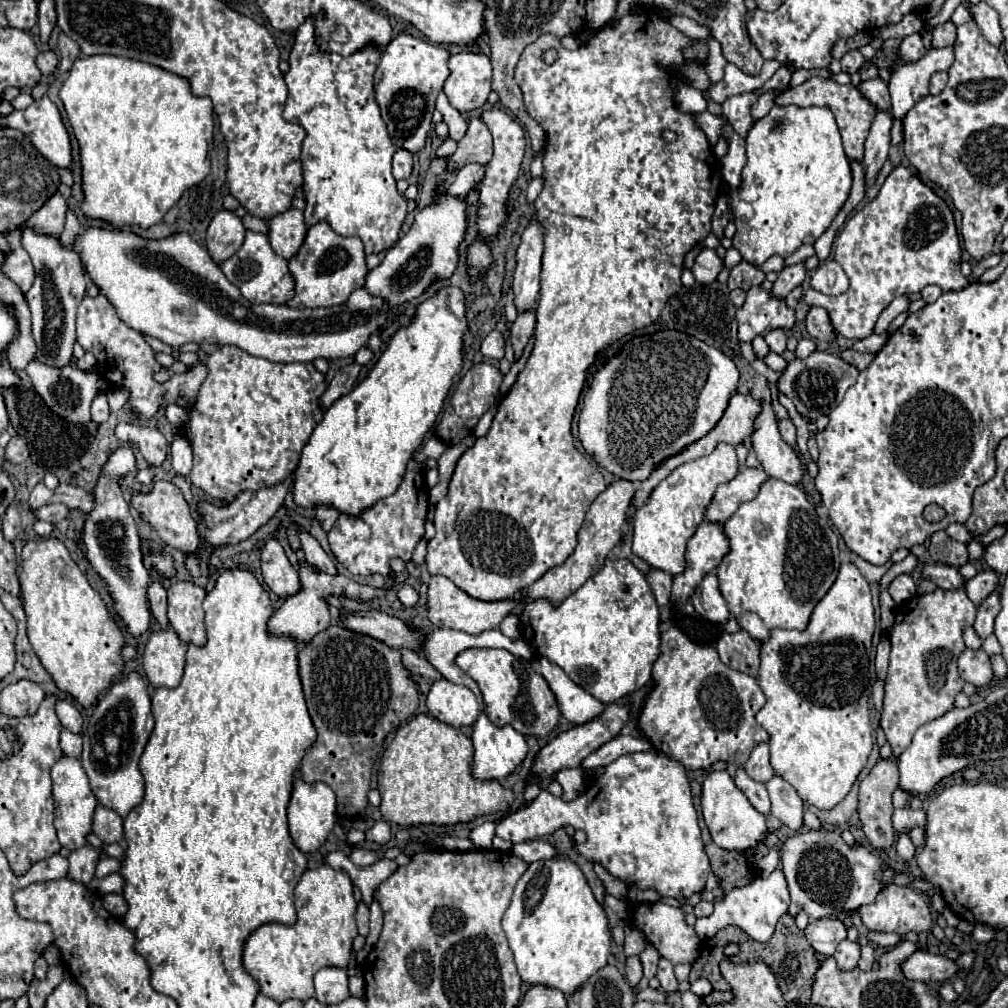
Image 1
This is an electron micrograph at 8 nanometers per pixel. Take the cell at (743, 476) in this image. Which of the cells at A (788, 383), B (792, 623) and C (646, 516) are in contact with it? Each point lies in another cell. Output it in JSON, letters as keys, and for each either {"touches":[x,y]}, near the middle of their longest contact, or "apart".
{"A":"apart","B":{"touches":[747,500]},"C":{"touches":[715,492]}}

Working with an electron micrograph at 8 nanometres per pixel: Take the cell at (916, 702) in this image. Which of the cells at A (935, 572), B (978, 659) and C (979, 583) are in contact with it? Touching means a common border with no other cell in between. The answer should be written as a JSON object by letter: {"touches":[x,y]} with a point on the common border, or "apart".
{"A":{"touches":[949,589]},"B":{"touches":[957,664]},"C":{"touches":[968,597]}}

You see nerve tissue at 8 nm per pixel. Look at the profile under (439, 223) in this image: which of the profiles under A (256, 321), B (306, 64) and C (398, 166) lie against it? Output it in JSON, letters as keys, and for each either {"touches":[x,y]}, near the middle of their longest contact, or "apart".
{"A":{"touches":[378,295]},"B":{"touches":[393,244]},"C":"apart"}

